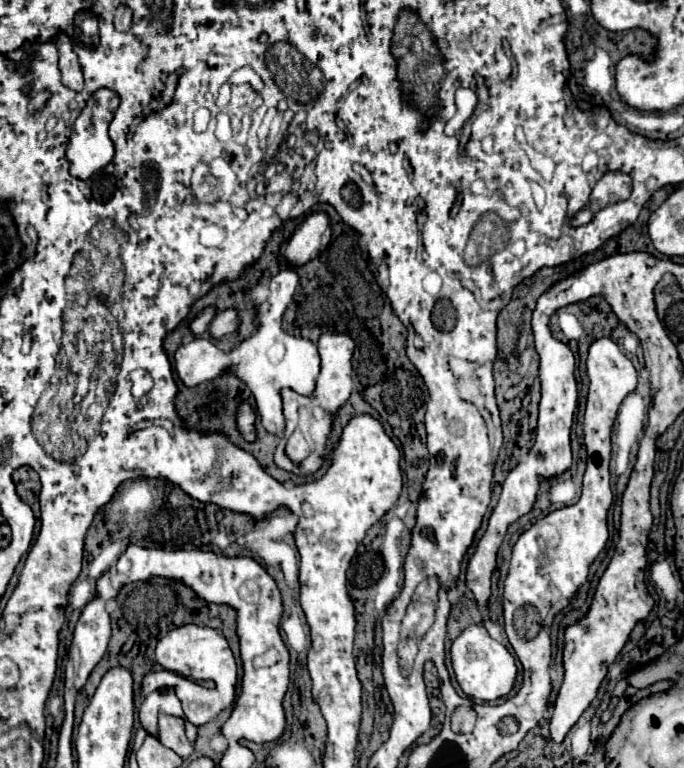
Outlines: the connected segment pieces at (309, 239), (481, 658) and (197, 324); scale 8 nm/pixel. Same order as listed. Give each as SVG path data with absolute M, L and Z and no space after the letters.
M311 213L293 233L289 243L281 247L283 261L289 261L291 265L299 267L313 257L319 255L319 239L329 223L329 217L325 213Z
M485 623L469 625L451 645L451 661L453 661L453 671L457 677L459 687L463 693L471 699L483 699L483 701L495 701L499 697L509 695L509 691L515 685L517 679L517 665L511 653L497 641L493 639Z
M203 311L203 315L197 315L197 317L195 317L195 321L191 323L191 331L193 331L195 335L205 333L207 323L211 323L211 321L213 321L213 317L215 317L215 315L211 315L211 311Z

